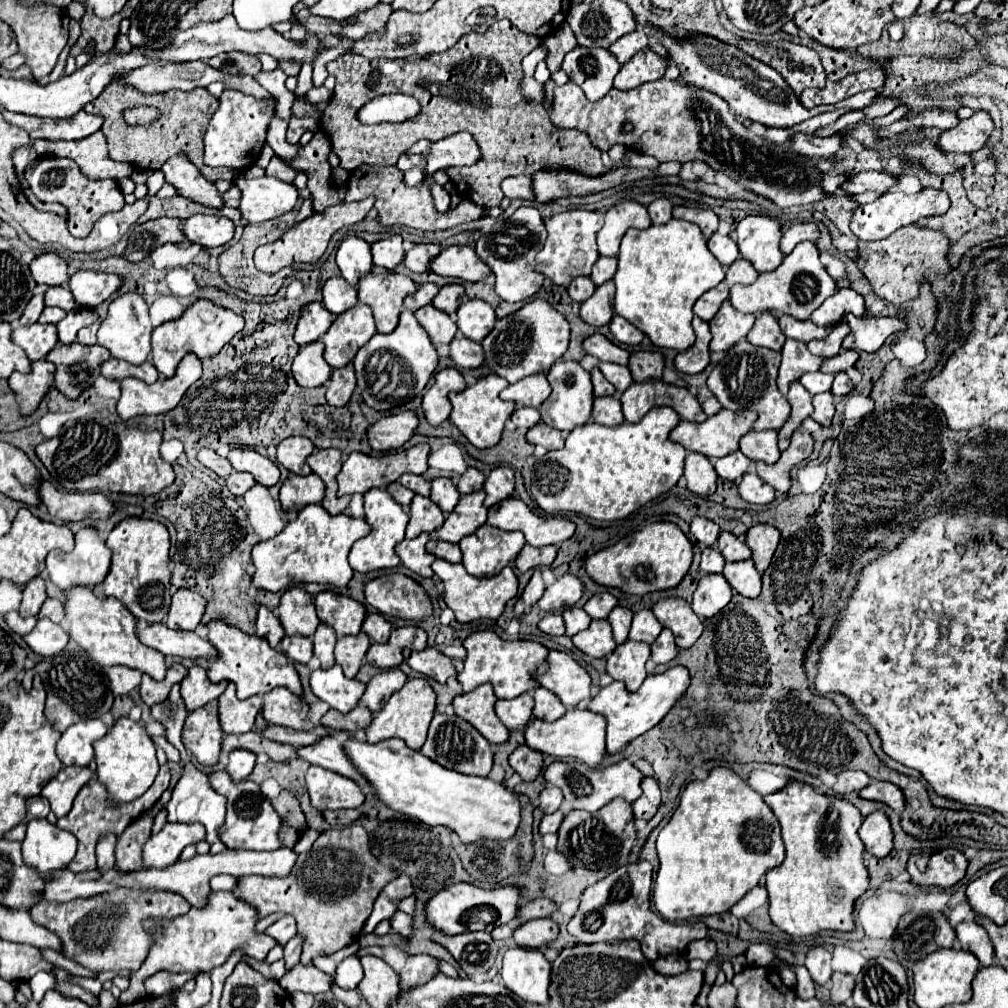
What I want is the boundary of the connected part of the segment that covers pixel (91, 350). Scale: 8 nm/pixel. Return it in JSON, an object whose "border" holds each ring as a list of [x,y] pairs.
{"border":[[[78,342],[56,344],[46,356],[56,366],[56,388],[68,398],[76,400],[100,376],[100,364],[110,358],[110,352],[98,344],[84,346]]]}

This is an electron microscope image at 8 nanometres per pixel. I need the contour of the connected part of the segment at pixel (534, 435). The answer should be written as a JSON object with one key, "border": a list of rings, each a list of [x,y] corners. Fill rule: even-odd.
{"border":[[[544,422],[536,424],[534,428],[530,428],[528,434],[526,434],[526,440],[528,440],[530,444],[534,444],[534,446],[540,444],[540,446],[544,446],[546,450],[560,450],[560,448],[564,446],[562,432],[550,428],[550,426],[546,426]]]}

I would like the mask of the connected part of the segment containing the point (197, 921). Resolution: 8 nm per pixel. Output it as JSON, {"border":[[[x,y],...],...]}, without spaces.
{"border":[[[210,892],[204,908],[192,906],[190,912],[174,920],[146,920],[142,926],[146,926],[146,932],[152,936],[152,946],[142,968],[132,974],[132,982],[142,982],[160,971],[210,972],[212,968],[222,966],[234,950],[242,950],[246,956],[256,960],[264,960],[276,942],[268,934],[256,932],[256,920],[258,914],[254,906],[242,902],[232,892]]]}

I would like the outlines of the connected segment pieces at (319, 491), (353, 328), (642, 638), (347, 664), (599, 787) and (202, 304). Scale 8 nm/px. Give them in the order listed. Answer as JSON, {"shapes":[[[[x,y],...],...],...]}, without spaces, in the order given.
{"shapes":[[[[290,474],[280,486],[280,506],[286,514],[298,514],[306,504],[320,504],[324,498],[324,482],[316,474]]],[[[356,304],[354,308],[340,314],[322,336],[322,342],[326,344],[324,360],[332,368],[350,364],[360,346],[364,346],[372,334],[376,334],[372,310],[364,304]]],[[[640,610],[640,612],[634,614],[628,638],[634,640],[634,642],[652,644],[658,638],[660,632],[662,632],[662,624],[654,618],[652,610]]],[[[360,632],[356,636],[338,638],[334,656],[336,656],[336,664],[342,666],[346,678],[354,678],[358,674],[362,658],[366,656],[368,648],[370,648],[370,638],[364,632]]],[[[620,760],[612,766],[606,768],[590,768],[582,762],[552,762],[544,770],[544,778],[548,786],[556,786],[564,794],[564,802],[572,810],[586,810],[586,812],[596,812],[614,798],[624,798],[628,802],[634,802],[640,798],[640,782],[642,774],[634,768],[630,760]]],[[[208,300],[194,302],[178,320],[166,322],[152,332],[152,364],[164,378],[172,378],[176,366],[186,354],[196,354],[200,360],[216,356],[240,330],[244,328],[244,318],[232,310],[214,306]]]]}

